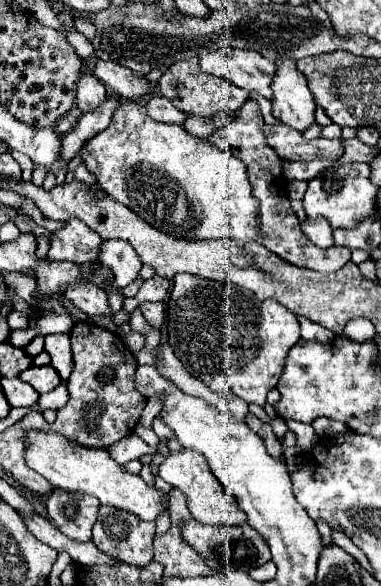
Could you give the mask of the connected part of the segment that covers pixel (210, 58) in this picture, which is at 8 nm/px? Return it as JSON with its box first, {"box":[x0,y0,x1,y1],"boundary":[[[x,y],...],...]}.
{"box":[200,48,276,100],"boundary":[[[222,48],[216,52],[202,52],[200,66],[208,74],[218,74],[234,82],[236,86],[258,92],[272,100],[272,78],[276,76],[276,66],[254,50]]]}

